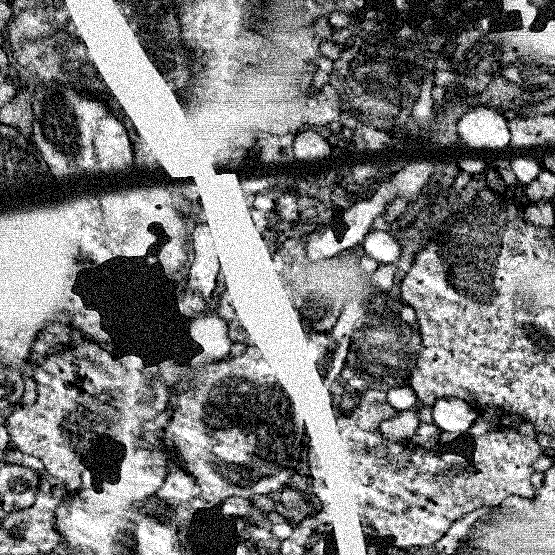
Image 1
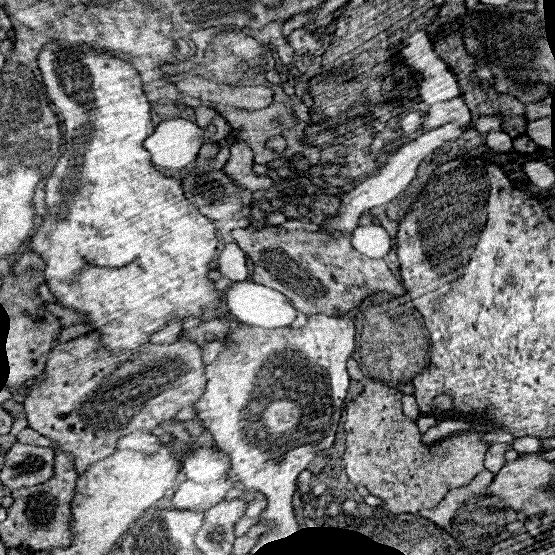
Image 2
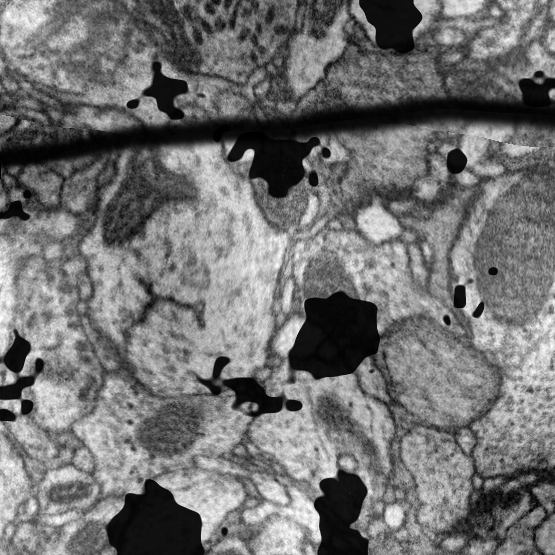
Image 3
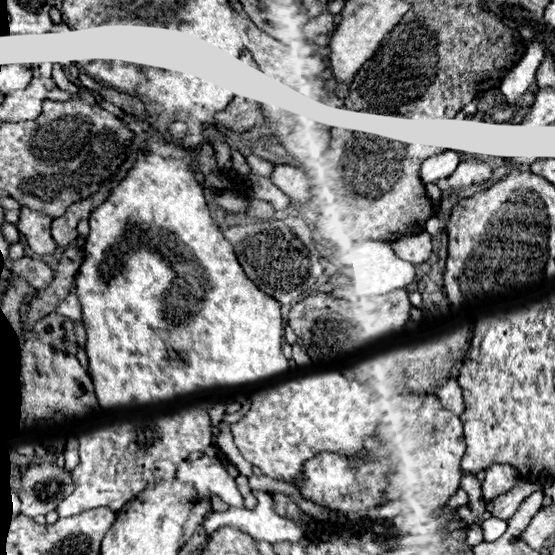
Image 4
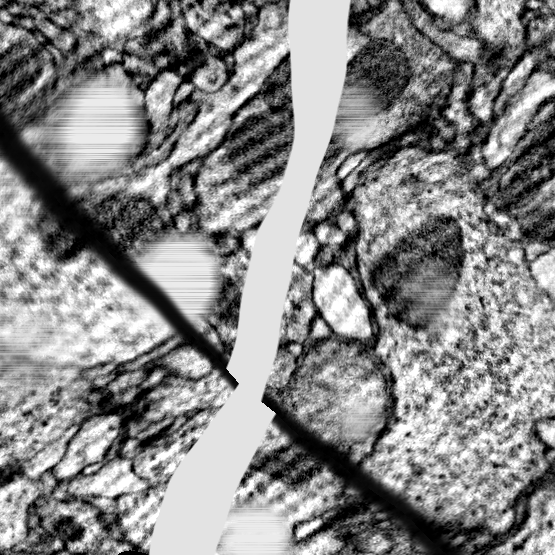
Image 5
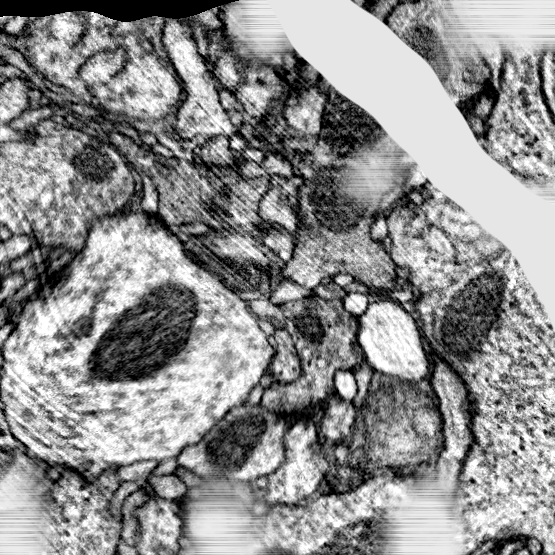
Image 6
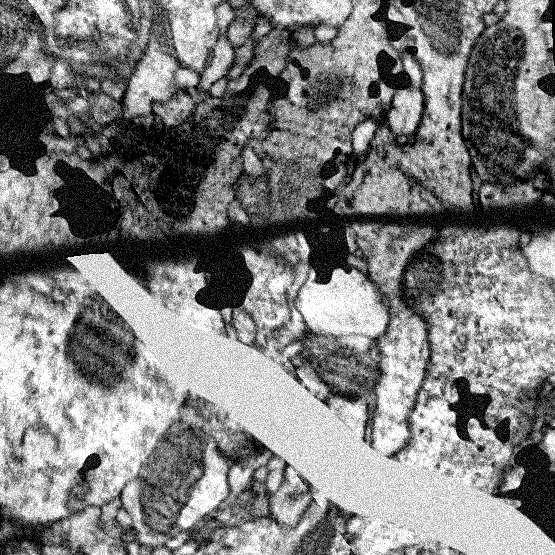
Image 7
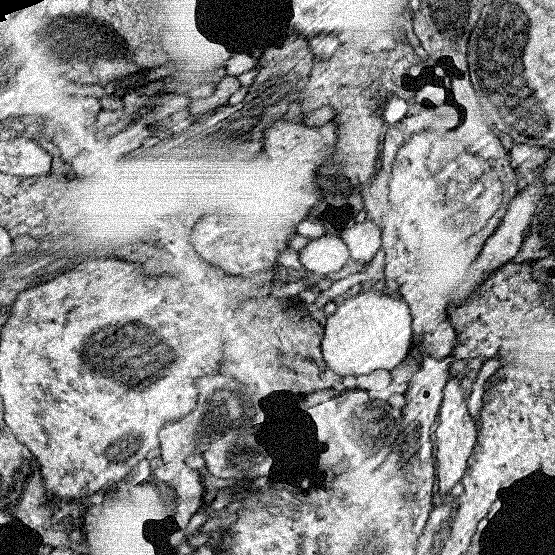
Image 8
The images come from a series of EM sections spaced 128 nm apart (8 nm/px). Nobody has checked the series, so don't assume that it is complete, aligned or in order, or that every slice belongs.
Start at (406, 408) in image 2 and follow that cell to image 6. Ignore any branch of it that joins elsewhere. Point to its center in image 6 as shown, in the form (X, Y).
(453, 397)

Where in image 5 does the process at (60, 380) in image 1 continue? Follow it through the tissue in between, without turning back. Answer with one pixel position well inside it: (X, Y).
(32, 409)

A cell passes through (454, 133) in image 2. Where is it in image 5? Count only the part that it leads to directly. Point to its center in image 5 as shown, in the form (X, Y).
(509, 131)

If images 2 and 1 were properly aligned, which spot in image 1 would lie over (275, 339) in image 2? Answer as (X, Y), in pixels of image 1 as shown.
(224, 371)

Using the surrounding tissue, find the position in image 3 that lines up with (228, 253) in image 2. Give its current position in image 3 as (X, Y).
(284, 278)

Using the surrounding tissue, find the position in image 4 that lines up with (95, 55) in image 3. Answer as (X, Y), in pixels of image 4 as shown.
(156, 10)

